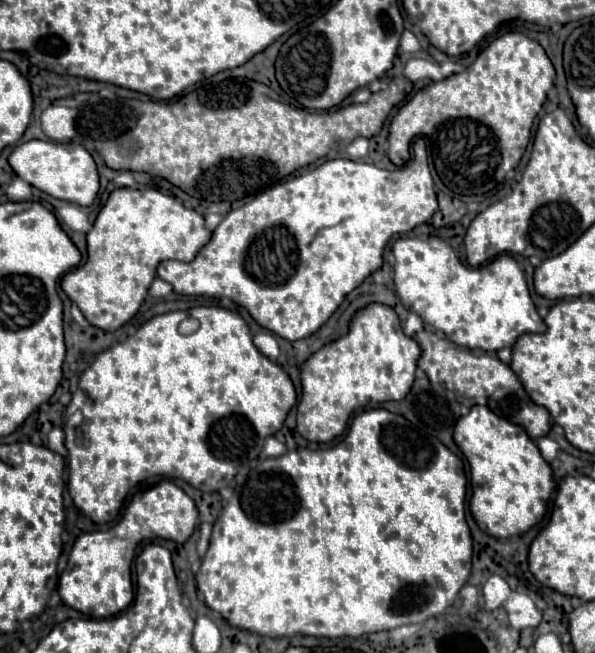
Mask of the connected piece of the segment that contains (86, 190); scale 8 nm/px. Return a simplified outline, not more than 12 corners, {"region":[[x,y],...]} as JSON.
{"region":[[31,139],[11,169],[39,191],[91,205],[93,157],[79,143]]}

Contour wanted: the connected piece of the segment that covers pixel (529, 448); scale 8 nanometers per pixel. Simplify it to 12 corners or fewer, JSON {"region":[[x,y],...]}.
{"region":[[473,405],[453,439],[481,531],[539,523],[555,481],[523,427]]}

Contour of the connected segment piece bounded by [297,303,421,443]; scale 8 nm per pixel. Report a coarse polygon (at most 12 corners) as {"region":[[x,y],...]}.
{"region":[[391,307],[301,365],[297,431],[327,443],[365,401],[403,399],[419,345]]}

